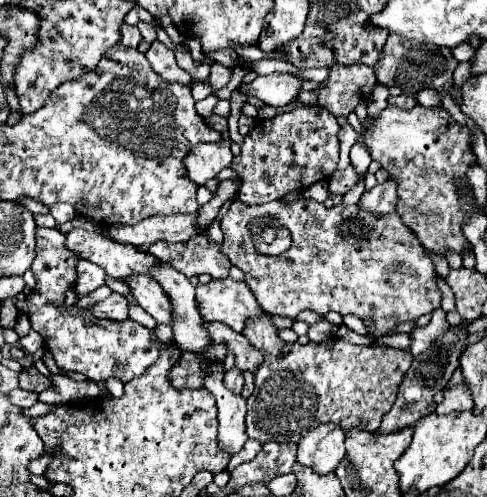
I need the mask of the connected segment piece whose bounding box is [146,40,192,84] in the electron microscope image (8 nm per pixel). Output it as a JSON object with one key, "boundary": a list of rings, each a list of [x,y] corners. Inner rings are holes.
{"boundary":[[[154,40],[150,44],[150,50],[146,52],[148,62],[152,64],[152,68],[162,74],[168,82],[180,82],[180,84],[192,84],[192,78],[188,72],[184,72],[178,64],[176,64],[176,56],[172,50],[168,50],[160,40]]]}

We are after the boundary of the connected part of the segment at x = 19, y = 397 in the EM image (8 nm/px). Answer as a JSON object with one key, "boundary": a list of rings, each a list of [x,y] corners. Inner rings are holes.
{"boundary":[[[18,388],[18,390],[14,390],[14,392],[10,394],[10,400],[12,400],[14,404],[18,404],[20,408],[30,408],[32,404],[36,404],[36,402],[38,402],[38,394]]]}

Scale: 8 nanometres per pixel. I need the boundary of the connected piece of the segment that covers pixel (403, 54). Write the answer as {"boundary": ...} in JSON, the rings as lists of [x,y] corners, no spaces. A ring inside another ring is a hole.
{"boundary":[[[390,34],[382,50],[382,60],[374,70],[378,80],[382,80],[384,86],[398,86],[404,94],[410,94],[416,98],[418,90],[422,88],[442,90],[444,84],[452,82],[452,74],[456,66],[458,66],[458,60],[452,56],[450,48],[442,48],[434,44],[418,44],[416,40],[404,40],[400,36]]]}

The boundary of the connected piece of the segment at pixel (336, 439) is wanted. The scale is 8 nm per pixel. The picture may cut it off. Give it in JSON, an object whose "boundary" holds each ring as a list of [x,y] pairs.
{"boundary":[[[322,424],[298,442],[298,462],[318,474],[334,472],[346,456],[346,434],[336,424]]]}

